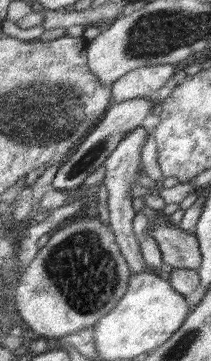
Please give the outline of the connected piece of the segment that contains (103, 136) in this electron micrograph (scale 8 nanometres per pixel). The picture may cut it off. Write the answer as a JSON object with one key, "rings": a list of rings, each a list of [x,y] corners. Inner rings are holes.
{"rings":[[[140,97],[140,99],[132,99],[112,105],[112,108],[108,109],[107,116],[103,117],[103,120],[92,130],[91,135],[80,144],[76,153],[66,159],[58,171],[54,173],[50,183],[52,189],[83,189],[87,177],[106,163],[111,153],[129,135],[129,131],[140,127],[148,115],[156,115],[157,112],[158,108],[154,107],[154,103],[150,101],[149,97]]]}

